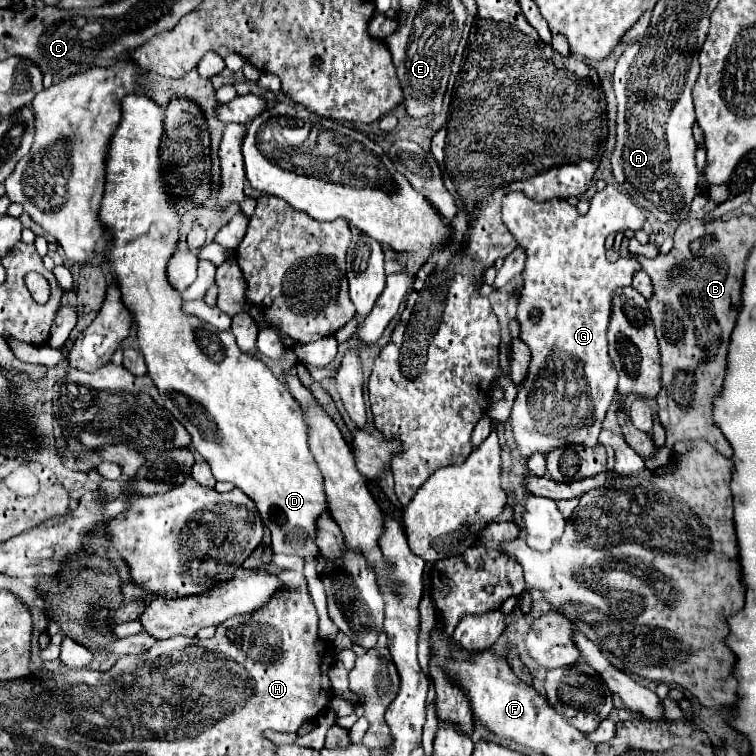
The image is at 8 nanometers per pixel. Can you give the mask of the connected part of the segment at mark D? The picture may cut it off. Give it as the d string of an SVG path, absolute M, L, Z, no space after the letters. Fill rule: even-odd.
M145 93L125 95L119 107L121 121L113 133L115 137L111 137L107 145L105 195L99 205L99 221L111 237L111 245L105 251L107 269L119 285L123 305L133 315L137 343L145 357L149 375L169 413L191 433L191 447L209 463L215 479L235 483L235 487L255 501L263 523L271 531L273 551L303 557L305 569L311 573L315 569L313 555L319 555L319 549L315 549L313 543L315 517L327 511L327 501L321 487L321 473L307 449L307 429L301 417L301 407L259 357L237 347L231 331L209 329L205 321L183 311L181 293L173 289L167 277L167 263L177 249L181 233L181 211L179 205L169 199L169 187L163 181L159 167L165 113L157 101Z

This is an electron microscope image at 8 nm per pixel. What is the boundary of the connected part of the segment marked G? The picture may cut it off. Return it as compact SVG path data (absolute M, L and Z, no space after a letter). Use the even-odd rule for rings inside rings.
M607 185L603 191L597 191L591 199L591 209L587 215L579 215L565 199L551 199L535 203L531 199L521 199L517 209L517 193L509 193L503 199L503 223L517 241L517 247L525 249L525 269L523 269L523 291L517 305L517 321L521 335L519 339L531 349L529 369L523 383L517 387L517 397L513 401L511 415L505 427L513 433L513 443L523 459L529 459L535 453L547 455L559 447L585 445L595 447L601 431L603 417L613 403L617 391L617 373L613 361L607 353L607 321L611 315L611 293L617 285L631 285L631 275L639 269L637 261L617 259L615 263L605 257L605 239L607 235L619 229L641 229L645 221L643 209L631 201L625 193L617 191L613 185ZM539 309L545 315L539 325L531 325L527 313Z

